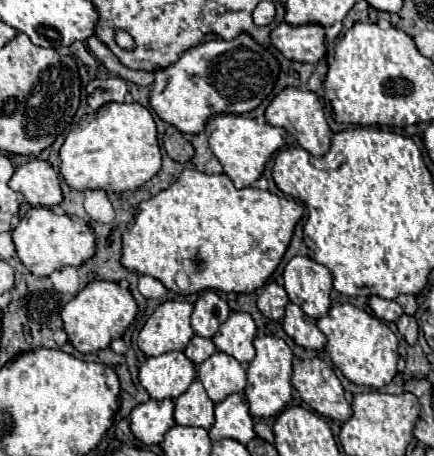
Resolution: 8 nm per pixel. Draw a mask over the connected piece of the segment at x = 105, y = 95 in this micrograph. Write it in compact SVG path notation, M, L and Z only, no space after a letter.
M118 76L90 80L86 86L88 106L98 110L102 104L108 104L108 102L124 102L126 92L128 92L128 84Z

